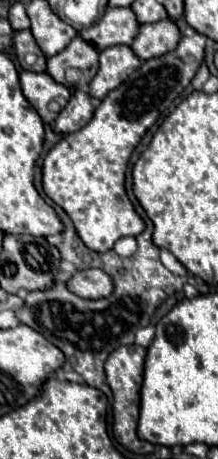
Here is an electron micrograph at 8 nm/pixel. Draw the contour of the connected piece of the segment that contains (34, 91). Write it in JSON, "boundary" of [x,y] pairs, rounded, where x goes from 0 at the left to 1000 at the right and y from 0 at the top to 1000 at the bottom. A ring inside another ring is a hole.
{"boundary":[[[101,155],[92,159],[101,203],[138,220],[138,229],[174,242],[202,268],[239,268],[266,246],[229,242],[220,229],[257,220],[275,233],[294,233],[321,216],[312,190],[284,181],[257,181],[220,159],[156,159],[156,155]]]}

